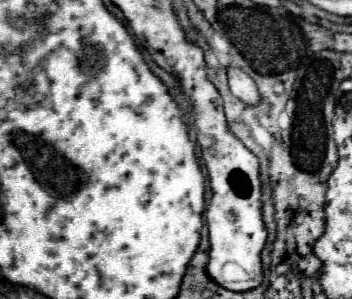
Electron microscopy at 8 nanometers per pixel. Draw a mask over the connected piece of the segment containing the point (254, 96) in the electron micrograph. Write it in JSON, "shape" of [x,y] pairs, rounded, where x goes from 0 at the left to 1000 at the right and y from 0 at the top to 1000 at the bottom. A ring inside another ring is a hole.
{"shape":[[[651,224],[651,291],[656,291],[656,311],[696,351],[741,344],[741,318],[730,304],[724,271],[696,237],[685,237],[673,224]]]}

